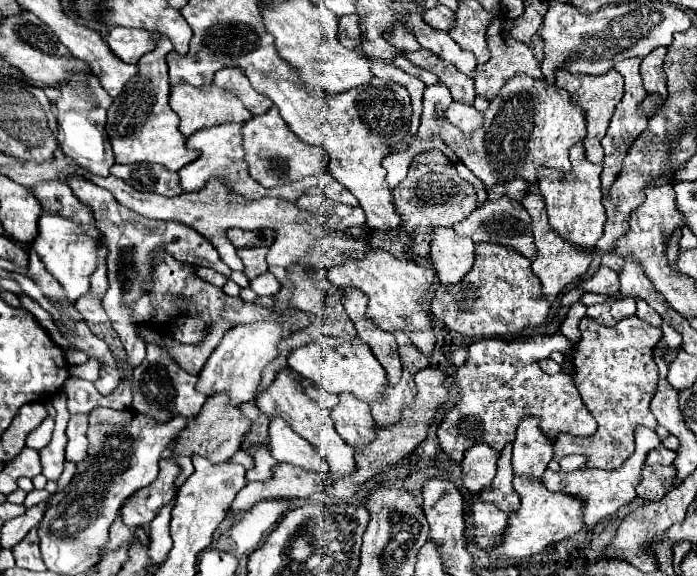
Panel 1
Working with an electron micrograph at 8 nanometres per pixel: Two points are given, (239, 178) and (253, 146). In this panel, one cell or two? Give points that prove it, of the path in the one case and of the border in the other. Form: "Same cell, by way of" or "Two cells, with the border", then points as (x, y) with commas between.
Two cells, with the border (243, 123), (242, 136), (245, 159), (248, 163), (250, 176), (258, 184), (267, 189), (274, 189), (278, 186), (291, 184), (299, 179), (307, 178)

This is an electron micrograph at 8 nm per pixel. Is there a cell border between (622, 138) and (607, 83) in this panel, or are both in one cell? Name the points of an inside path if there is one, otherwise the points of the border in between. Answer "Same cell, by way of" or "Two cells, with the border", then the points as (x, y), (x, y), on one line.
Two cells, with the border (601, 164), (605, 158), (601, 141), (608, 131), (615, 107), (620, 103), (624, 95), (624, 77), (613, 69)

